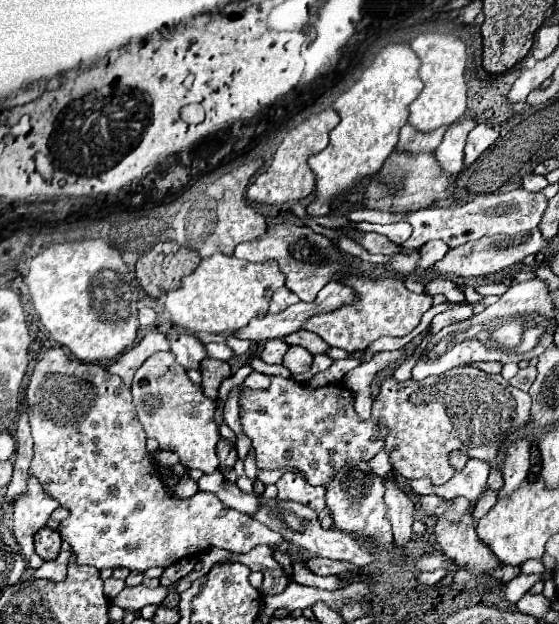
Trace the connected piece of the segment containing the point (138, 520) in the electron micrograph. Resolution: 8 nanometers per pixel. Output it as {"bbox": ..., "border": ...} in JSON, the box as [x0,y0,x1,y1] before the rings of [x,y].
{"bbox":[26,349,280,571],"border":[[[64,349],[46,351],[30,377],[26,403],[34,437],[30,473],[40,479],[50,497],[70,511],[70,517],[60,522],[58,533],[76,551],[78,565],[146,571],[150,567],[168,567],[190,555],[196,557],[210,547],[220,547],[230,553],[248,553],[262,543],[270,547],[280,545],[280,533],[274,533],[246,513],[230,509],[214,493],[198,491],[188,499],[176,499],[168,493],[152,455],[146,451],[146,433],[142,425],[138,425],[130,389],[120,377],[108,373],[102,363],[84,365]]]}

